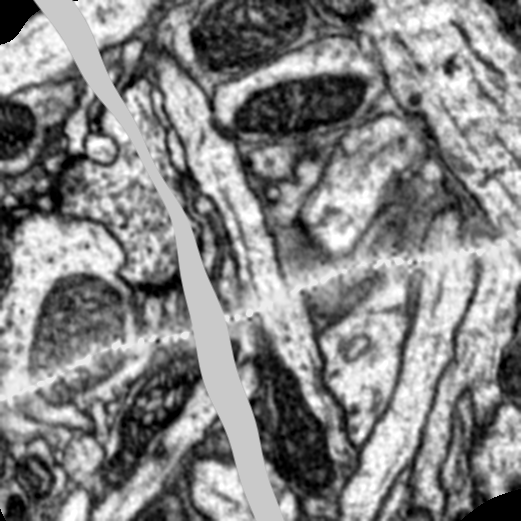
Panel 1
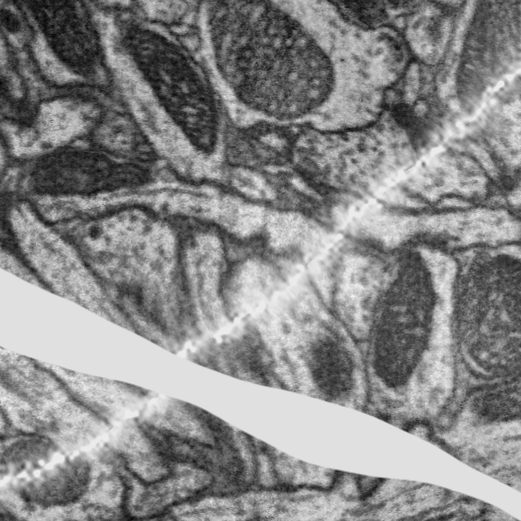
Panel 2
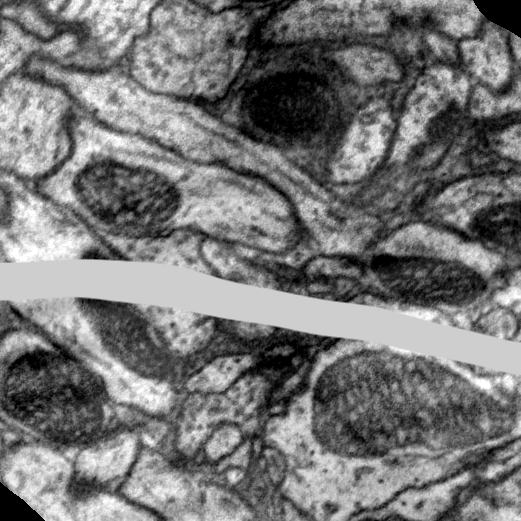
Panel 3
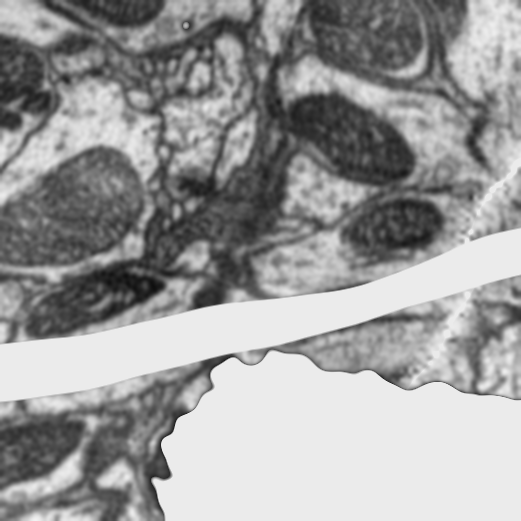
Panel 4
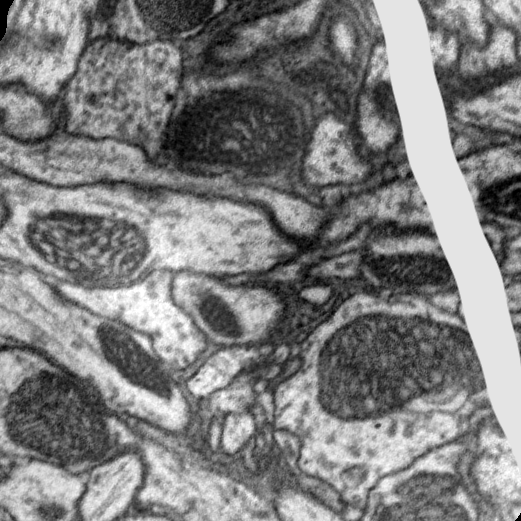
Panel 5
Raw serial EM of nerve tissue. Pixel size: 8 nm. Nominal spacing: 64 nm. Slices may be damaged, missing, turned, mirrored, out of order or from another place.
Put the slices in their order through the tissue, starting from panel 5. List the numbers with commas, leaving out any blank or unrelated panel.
5, 3, 4, 2, 1

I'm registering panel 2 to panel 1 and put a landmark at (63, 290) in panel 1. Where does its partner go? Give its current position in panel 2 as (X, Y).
(313, 66)

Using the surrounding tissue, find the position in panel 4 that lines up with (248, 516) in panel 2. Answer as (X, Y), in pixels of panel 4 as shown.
(498, 322)

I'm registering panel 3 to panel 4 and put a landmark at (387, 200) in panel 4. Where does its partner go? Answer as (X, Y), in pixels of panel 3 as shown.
(117, 225)

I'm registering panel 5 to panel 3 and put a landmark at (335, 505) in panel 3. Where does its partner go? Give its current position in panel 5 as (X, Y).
(357, 472)

